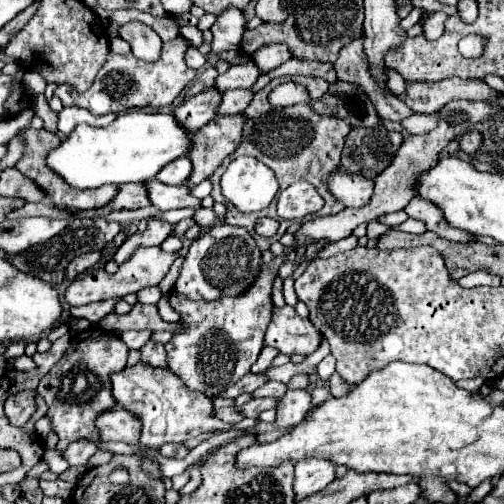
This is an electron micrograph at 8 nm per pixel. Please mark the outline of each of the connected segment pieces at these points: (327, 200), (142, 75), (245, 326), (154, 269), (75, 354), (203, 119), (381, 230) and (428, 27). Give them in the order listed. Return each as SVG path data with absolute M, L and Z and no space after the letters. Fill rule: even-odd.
M278 77L278 79L272 79L262 91L258 91L252 97L250 105L242 111L242 117L246 121L244 121L244 127L242 127L240 147L230 157L226 157L222 161L222 165L210 177L210 181L212 181L212 193L210 193L210 197L216 203L224 204L228 209L224 221L230 223L230 225L242 225L252 235L256 235L256 231L254 231L256 219L260 219L260 217L272 217L272 213L276 213L276 203L270 203L270 207L266 207L266 209L262 209L258 213L240 213L238 209L224 199L222 193L220 193L220 177L226 171L228 163L232 159L236 159L238 155L250 155L250 157L262 161L264 165L268 165L270 169L274 169L276 179L280 183L280 191L286 189L288 185L296 183L296 181L308 181L308 183L312 183L318 189L318 193L324 197L324 207L320 209L318 215L332 215L332 213L338 213L338 211L344 209L342 203L338 203L336 197L330 193L330 189L328 189L328 177L330 177L330 173L334 173L334 171L340 169L340 151L342 151L342 143L346 139L346 131L350 131L350 125L344 119L316 113L308 103L296 103L296 105L290 105L290 107L272 107L268 103L268 93L276 85L280 85L284 81L294 81L294 83L304 85L308 89L308 95L312 99L320 99L328 91L328 81L324 81L320 77Z
M184 37L168 41L162 45L162 53L156 63L146 63L142 59L136 59L132 53L128 55L108 53L104 67L100 69L100 75L96 75L94 83L84 93L78 93L72 89L72 85L64 83L58 86L56 95L62 99L64 107L70 107L70 105L86 107L94 115L110 113L114 109L114 103L116 107L120 105L120 113L126 113L128 109L136 109L136 107L158 109L158 107L170 105L180 95L180 91L196 77L196 69L190 69L184 63L184 53L188 47L192 47L192 43Z
M274 257L270 263L264 263L258 277L254 279L254 283L248 285L238 297L220 297L216 301L192 301L184 295L178 295L176 291L170 293L170 305L182 317L182 329L176 331L164 347L168 353L170 371L174 371L178 377L182 377L190 389L204 391L208 395L212 395L210 391L214 391L214 395L220 395L222 391L232 387L238 379L242 379L250 371L250 367L258 359L262 343L264 343L264 333L268 329L270 315L272 315L272 283L284 261L286 261L286 257Z
M138 247L134 251L134 255L128 261L124 261L118 267L118 271L112 275L106 273L104 269L94 269L94 271L88 271L88 273L82 273L80 277L76 277L66 287L64 299L70 305L88 305L94 301L104 301L104 299L112 299L112 297L124 297L128 293L138 293L144 287L158 285L164 279L164 275L168 273L168 269L176 257L178 257L176 253L164 253L160 247Z
M86 331L72 339L66 355L46 373L38 385L38 393L48 403L48 417L52 419L52 431L58 433L60 441L56 451L64 453L64 449L80 437L86 437L95 443L99 441L96 417L102 411L118 407L114 397L110 395L110 373L122 371L126 367L128 347L120 337L106 331Z
M212 87L200 95L190 97L184 105L174 109L172 113L180 127L184 127L188 133L194 133L202 129L216 115L216 107L220 105L220 101L222 95L218 93L218 89Z
M372 220L367 225L367 233L366 236L368 239L375 239L383 235L386 231L390 230L391 226L384 225L377 220Z
M436 11L432 17L428 17L428 21L424 23L426 39L430 39L430 41L438 39L442 35L442 31L444 31L444 21L446 19L448 19L448 15L444 11Z

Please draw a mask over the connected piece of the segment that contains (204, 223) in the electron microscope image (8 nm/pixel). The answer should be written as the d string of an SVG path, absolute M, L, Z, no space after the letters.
M196 209L196 211L194 211L194 221L196 221L200 227L210 227L210 225L214 225L216 215L214 215L212 209Z

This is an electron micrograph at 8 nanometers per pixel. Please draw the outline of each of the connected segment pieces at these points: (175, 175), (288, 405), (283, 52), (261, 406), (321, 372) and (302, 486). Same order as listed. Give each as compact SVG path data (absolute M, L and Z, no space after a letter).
M184 155L184 157L170 161L166 167L162 167L156 179L166 185L182 185L186 183L186 175L190 175L190 159Z
M286 391L286 395L280 399L276 409L276 421L274 423L264 423L258 421L254 427L246 429L248 435L262 435L268 431L278 431L292 427L300 423L310 409L310 393L308 391Z
M274 43L274 45L268 45L268 47L260 47L250 57L258 65L258 69L264 71L264 73L270 71L270 69L276 69L278 65L286 63L288 59L292 59L288 47L280 45L280 43Z
M250 399L248 403L244 403L238 411L244 415L244 417L256 417L256 415L260 415L262 411L266 411L266 409L270 409L270 407L276 407L276 399Z
M328 353L328 355L320 361L320 365L318 365L318 371L316 371L318 377L324 379L324 381L330 379L330 375L334 373L334 365L336 365L336 357L334 357L332 353Z
M310 459L310 463L296 463L294 501L322 491L328 483L334 481L334 469L336 467L330 467L330 463L322 463L322 459Z

